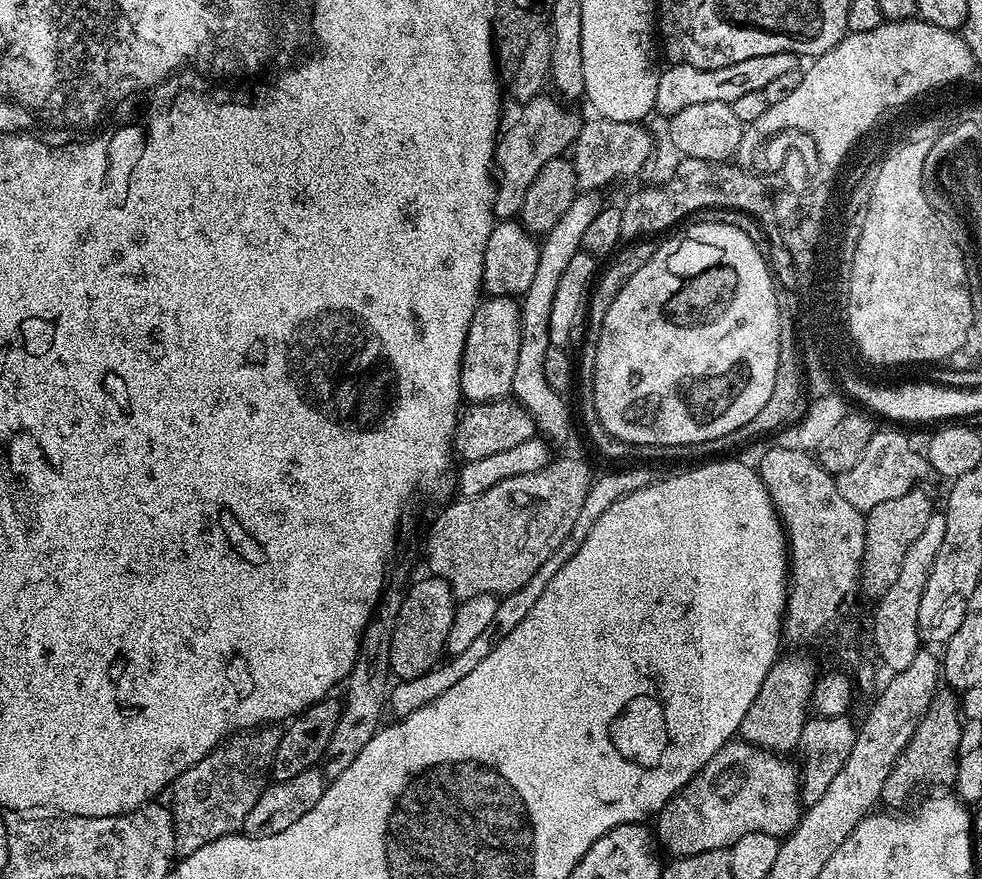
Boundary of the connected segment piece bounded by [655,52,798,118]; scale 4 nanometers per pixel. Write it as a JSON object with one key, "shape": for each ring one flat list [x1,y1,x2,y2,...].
{"shape":[[789,52,782,54,766,54,762,58,746,58,746,62,734,62,734,66,722,66,722,70,698,70,689,64,667,65,668,69,663,69,658,78,658,94,656,95,655,111,661,112,664,118,671,118,678,114,680,110,685,110,688,106,701,105,702,102,722,102,732,104,734,98,742,98,742,94,751,92,762,92,770,81,777,79,781,74,787,74,789,70,798,67,798,58]]}

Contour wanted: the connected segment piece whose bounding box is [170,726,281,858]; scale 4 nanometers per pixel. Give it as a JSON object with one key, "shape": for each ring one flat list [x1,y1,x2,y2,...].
{"shape":[[261,726,241,730,215,748,202,762,190,766,170,786,172,792,172,825,176,835,176,856,183,858,202,850,210,842,223,836,239,833,246,822,246,814,254,810,254,802,264,793,270,780,272,755,278,750,281,729]]}

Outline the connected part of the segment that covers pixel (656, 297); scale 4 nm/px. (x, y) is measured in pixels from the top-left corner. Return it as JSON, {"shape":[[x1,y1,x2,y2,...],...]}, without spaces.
{"shape":[[708,220,705,224,691,224,689,223,687,226,684,226,689,226,689,228,681,227,679,230,673,231,667,238,664,238,669,238,669,240,659,241,656,244,656,253,650,258,650,262,646,262,646,266,642,266,642,270,638,270,638,274,634,274,634,278,630,278,630,282,626,282,626,286,622,286,622,290,618,290,618,298,614,298,613,304,610,305,610,310,606,310,606,318,602,322,600,329,595,333,596,341,594,341,594,347,596,353,594,354,594,366,592,367,592,379,590,381,590,387,592,387,592,407,590,408,596,414,598,422,602,422,604,429,615,440,620,440,623,444,641,444,642,446,650,446,657,450,684,447,687,449,689,446,695,446,702,442,717,440,734,430,738,430,738,426,746,426,746,422,750,422,750,418,754,418,754,414,758,414,758,410,762,410,762,406,766,406,766,402,770,402,770,394,774,390,774,378,778,374,779,350,782,345,782,341,779,338,782,311,780,311,779,302,776,301,776,288,772,285,772,272,768,269,767,262,764,261,765,253,762,251,762,248,752,248,752,244,748,244,748,240,744,240,744,236,740,236,740,232,736,232,736,222,726,222,726,224,723,224,720,220]]}

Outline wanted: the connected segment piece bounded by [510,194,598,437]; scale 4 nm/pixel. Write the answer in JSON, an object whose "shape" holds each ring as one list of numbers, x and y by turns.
{"shape":[[578,194,574,202,570,202,570,210,558,218,554,230,543,233,539,241,540,257,534,279,530,281,530,290,519,297,520,306,520,345,518,346,518,363,514,369,514,382,510,393,511,399,520,404,528,413,537,433,548,436,564,436,568,432,568,408,564,405,565,397,559,392,550,390,546,382,546,370,542,370,542,362,546,362,546,350,550,347,550,305,554,302,554,293,558,290,558,281,566,271,570,258,581,251,582,234,586,234,586,226,598,211,598,203,592,194]]}

